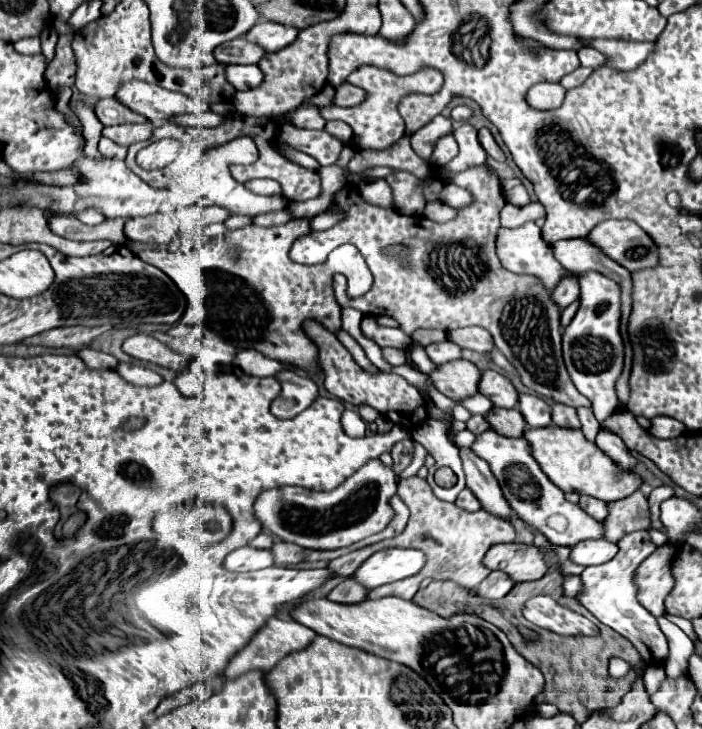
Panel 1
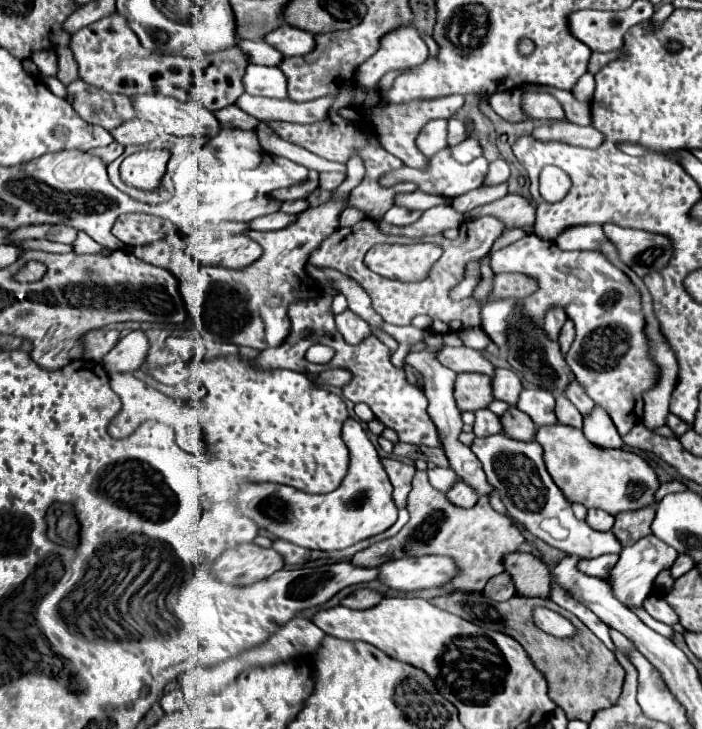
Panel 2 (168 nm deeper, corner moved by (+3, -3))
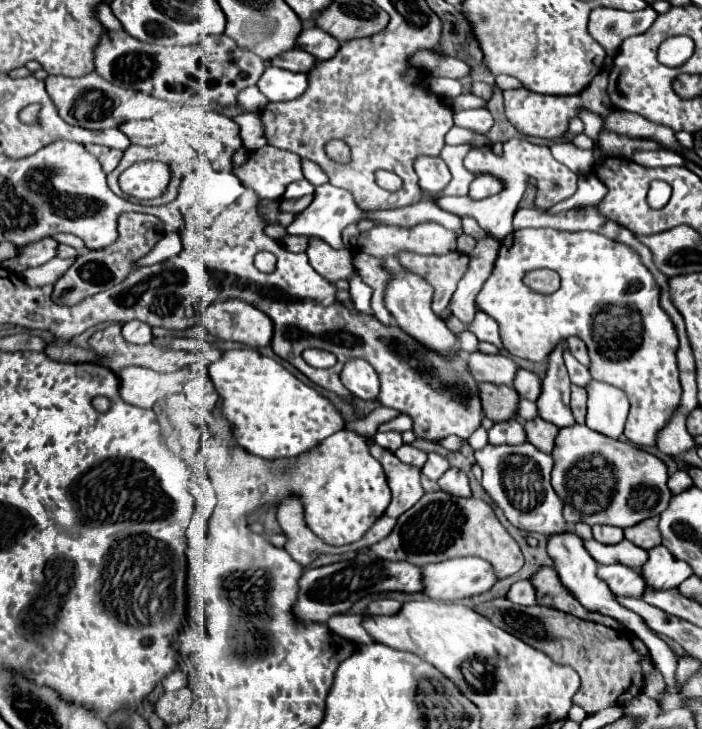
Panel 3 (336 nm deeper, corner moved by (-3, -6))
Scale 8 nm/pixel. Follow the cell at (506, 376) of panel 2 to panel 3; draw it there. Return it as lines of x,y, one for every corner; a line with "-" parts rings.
518,370
516,378
514,378
514,390
526,398
526,400
536,400
540,394
540,378
528,370

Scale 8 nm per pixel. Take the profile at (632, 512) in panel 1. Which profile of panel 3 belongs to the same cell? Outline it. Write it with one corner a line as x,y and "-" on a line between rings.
648,518
644,522
638,522
630,528
624,528
624,538
632,544
650,550
660,544
660,532
658,532
658,518

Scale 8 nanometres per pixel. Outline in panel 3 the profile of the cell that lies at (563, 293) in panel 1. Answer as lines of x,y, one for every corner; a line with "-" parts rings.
558,344
548,356
548,372
542,380
542,392
536,400
538,416
552,422
558,428
572,426
574,416
570,412
570,378
562,360
564,346

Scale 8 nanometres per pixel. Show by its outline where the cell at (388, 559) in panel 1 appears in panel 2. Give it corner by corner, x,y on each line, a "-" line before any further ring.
424,555
424,557
404,557
400,561
388,561
380,569
380,579
384,585
396,591
420,591
430,587
444,587
458,575
458,565
452,557
446,555

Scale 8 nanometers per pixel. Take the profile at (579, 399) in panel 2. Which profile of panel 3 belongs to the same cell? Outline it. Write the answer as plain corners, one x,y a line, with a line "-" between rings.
568,350
564,352
564,362
566,362
566,368
568,368
568,374
570,374
572,384
576,384
580,388
586,388
586,384
590,384
590,380
592,380
588,368
582,366
578,360
574,360

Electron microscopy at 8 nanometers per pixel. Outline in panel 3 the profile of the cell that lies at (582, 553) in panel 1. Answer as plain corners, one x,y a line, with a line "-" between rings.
624,564
600,566
598,568
598,578
604,580
616,596
644,598
646,584
644,584
642,576
638,572
634,572
632,568
626,568

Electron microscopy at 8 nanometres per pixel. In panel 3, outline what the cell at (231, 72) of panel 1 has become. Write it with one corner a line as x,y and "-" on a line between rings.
268,66
258,80
260,92
270,102
294,100
306,90
306,86
308,86
306,74
290,72
290,70
282,70
282,68
274,68
274,66

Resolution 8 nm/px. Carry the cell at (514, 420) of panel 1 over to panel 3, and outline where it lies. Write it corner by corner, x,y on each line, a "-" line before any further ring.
534,418
534,420
528,420
524,424
524,432
528,436
528,442
532,442
536,448
540,448
542,452
550,454
552,448
554,448
554,438
558,434
558,428
542,418

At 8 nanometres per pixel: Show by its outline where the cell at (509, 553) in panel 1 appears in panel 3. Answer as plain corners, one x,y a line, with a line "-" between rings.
542,566
530,578
530,582
536,588
536,600
538,600
540,606
550,606
550,608
574,614
576,618
582,618
582,620
594,620
594,622
600,622
600,624
606,624
606,626
616,626
610,618
606,618
602,614
592,614
584,606
580,606
576,602
576,598
570,596
570,592
562,586
562,582
560,582
558,574
554,572
554,568

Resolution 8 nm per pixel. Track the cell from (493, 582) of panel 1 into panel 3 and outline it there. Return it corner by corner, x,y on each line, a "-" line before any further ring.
520,580
520,582
514,582
506,594
506,598
510,598
512,602
516,604
536,604
536,596
534,596
534,586
528,582
528,580

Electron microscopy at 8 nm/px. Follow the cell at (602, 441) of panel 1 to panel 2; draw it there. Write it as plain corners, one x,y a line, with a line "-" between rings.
594,405
592,411
584,415
584,435
598,447
624,447
622,437
618,435
612,419
600,405

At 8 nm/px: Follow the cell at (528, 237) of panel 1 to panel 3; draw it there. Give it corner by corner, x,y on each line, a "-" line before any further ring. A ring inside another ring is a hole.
526,228
510,232
502,240
494,270
484,282
476,302
482,312
498,320
502,344
516,358
544,362
558,342
564,342
568,336
582,338
588,348
592,378
614,384
628,396
630,414
626,420
624,436
636,446
654,446
658,430
666,426
682,394
676,366
678,336
672,320
658,304
658,294
658,284
654,282
652,274
640,264
640,258
632,248
594,232
568,234
550,228
-
534,268
550,268
558,272
558,276
562,278
560,290
548,296
528,290
522,284
522,276

